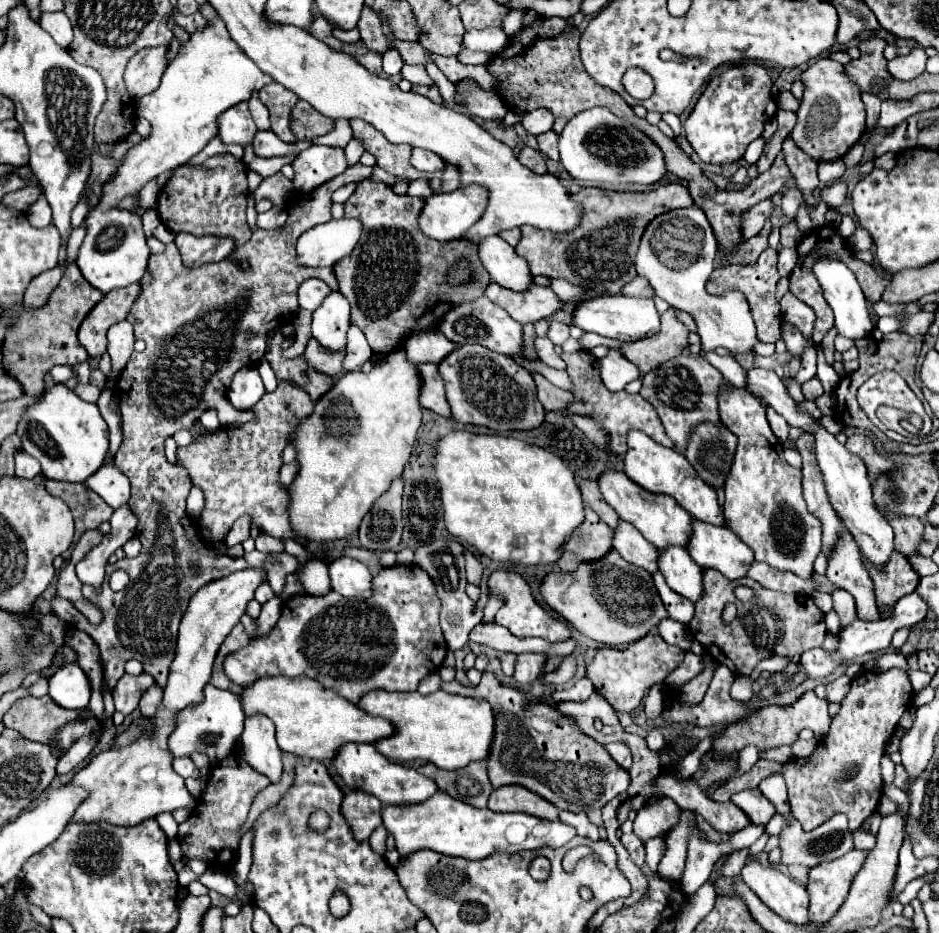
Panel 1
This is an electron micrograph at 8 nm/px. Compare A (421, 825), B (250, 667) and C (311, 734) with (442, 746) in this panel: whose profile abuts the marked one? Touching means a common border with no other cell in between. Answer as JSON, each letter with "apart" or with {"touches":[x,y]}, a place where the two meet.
{"A":"apart","B":{"touches":[386,691]},"C":{"touches":[382,717]}}

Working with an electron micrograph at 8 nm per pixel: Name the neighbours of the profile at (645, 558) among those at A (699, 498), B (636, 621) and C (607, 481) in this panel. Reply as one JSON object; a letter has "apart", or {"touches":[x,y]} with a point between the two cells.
{"A":"apart","B":{"touches":[632,563]},"C":{"touches":[641,534]}}

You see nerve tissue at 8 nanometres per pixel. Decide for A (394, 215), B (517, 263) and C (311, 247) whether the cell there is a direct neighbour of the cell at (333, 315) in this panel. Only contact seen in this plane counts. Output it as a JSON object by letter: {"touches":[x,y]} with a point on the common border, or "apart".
{"A":{"touches":[349,316]},"B":"apart","C":"apart"}

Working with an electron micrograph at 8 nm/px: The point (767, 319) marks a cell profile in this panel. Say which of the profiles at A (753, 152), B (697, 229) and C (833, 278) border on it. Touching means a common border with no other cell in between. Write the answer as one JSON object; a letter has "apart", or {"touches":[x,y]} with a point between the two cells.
{"A":"apart","B":{"touches":[729,291]},"C":"apart"}

